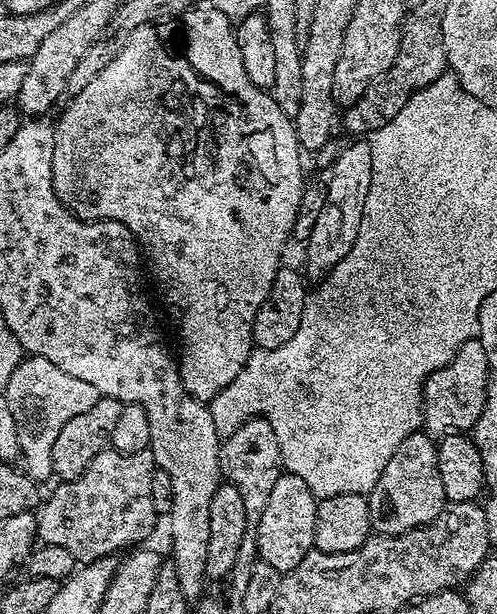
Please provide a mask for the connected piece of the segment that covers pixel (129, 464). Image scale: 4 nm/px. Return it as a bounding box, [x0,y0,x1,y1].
[37,447,156,564]

